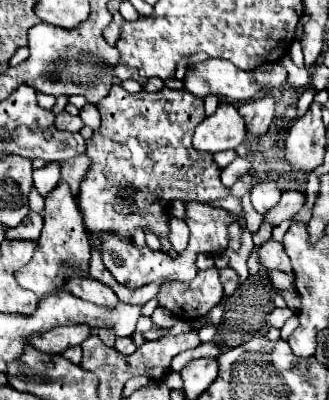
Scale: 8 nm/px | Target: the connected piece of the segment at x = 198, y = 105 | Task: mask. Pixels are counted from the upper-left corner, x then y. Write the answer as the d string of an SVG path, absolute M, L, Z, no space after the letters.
M114 85L108 93L108 97L104 97L100 103L98 103L98 111L102 115L102 125L98 131L94 131L92 139L86 141L86 155L92 159L92 167L84 179L84 183L80 185L80 195L78 195L78 201L80 201L80 209L82 209L82 215L84 215L84 223L88 227L88 231L94 235L94 241L100 243L96 237L98 233L104 229L104 231L116 231L118 235L124 235L124 237L132 237L134 229L136 227L150 227L158 237L168 237L168 217L166 217L166 211L168 211L168 205L170 201L174 199L184 199L184 201L202 201L202 203L210 203L214 199L220 199L220 197L226 197L228 195L228 189L220 183L220 169L212 163L212 155L204 155L202 151L196 151L192 147L192 135L194 135L194 129L196 125L204 119L204 103L200 97L194 97L192 93L188 93L186 89L168 89L164 87L162 91L158 93L146 93L146 91L140 91L140 93L128 93L122 85Z

